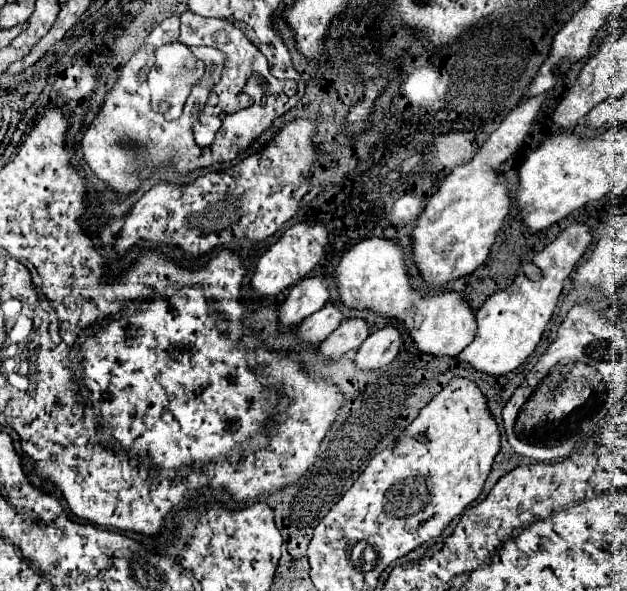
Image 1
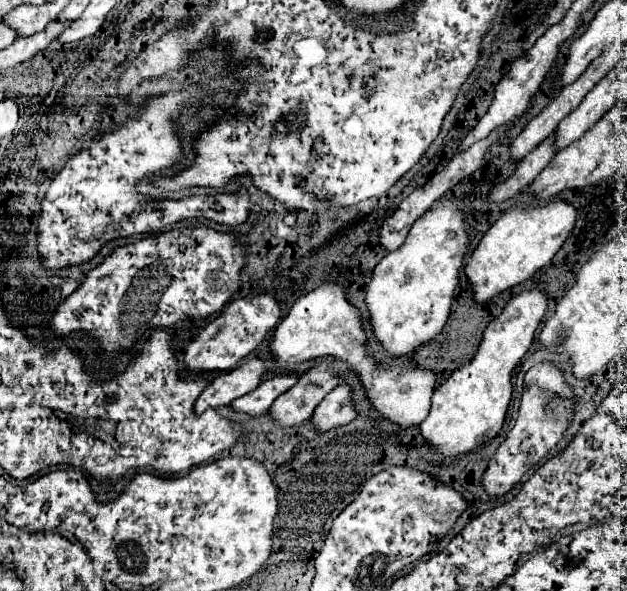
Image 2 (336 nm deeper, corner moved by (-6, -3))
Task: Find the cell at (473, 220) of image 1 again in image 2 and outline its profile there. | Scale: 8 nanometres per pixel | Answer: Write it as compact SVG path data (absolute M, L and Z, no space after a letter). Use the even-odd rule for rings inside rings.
M442 197L438 203L434 203L434 207L424 217L420 217L412 225L406 241L376 265L364 301L368 305L368 319L374 339L384 347L388 357L404 357L416 351L420 345L432 341L432 337L442 331L450 315L454 289L458 287L460 281L466 243L468 243L468 233L466 233L464 215L454 209L452 197Z

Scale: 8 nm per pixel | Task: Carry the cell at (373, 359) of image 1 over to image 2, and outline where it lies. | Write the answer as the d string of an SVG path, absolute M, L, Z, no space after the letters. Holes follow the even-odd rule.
M338 385L334 391L330 391L330 395L326 395L320 405L316 407L314 415L312 415L312 425L316 429L316 433L328 433L332 429L338 429L342 425L348 425L354 417L354 401L350 399L352 391L348 385Z

